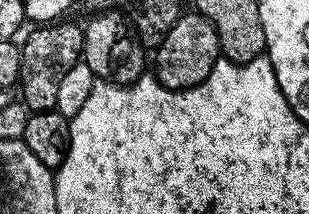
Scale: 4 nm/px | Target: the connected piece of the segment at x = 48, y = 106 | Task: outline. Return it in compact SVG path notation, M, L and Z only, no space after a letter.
M57 20L47 24L37 25L32 28L32 31L28 34L28 39L22 42L20 46L20 81L18 83L18 91L20 90L19 97L22 99L25 106L28 107L29 111L35 112L37 110L54 110L58 104L58 88L62 84L62 76L66 76L66 72L70 72L70 68L74 68L74 64L81 61L84 53L84 26L81 23L68 22L69 20Z

